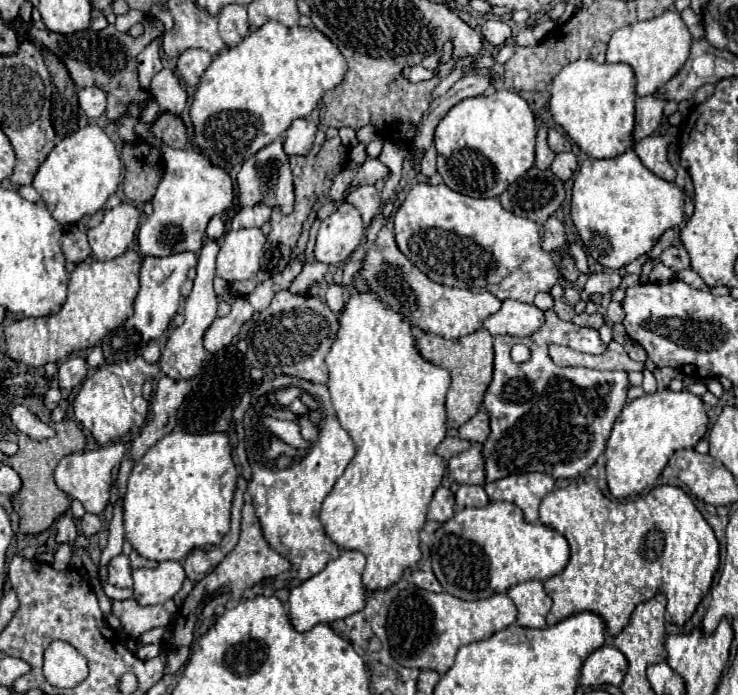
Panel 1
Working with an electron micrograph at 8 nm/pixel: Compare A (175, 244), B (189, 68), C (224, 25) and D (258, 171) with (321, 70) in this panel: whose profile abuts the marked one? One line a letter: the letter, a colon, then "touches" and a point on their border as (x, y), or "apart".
A: touches (211, 161)
B: touches (204, 72)
C: touches (240, 42)
D: touches (262, 148)

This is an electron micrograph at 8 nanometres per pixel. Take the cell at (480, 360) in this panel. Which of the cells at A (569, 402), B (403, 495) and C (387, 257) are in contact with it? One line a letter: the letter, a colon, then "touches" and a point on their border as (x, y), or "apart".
A: touches (493, 372)
B: touches (449, 383)
C: touches (453, 338)

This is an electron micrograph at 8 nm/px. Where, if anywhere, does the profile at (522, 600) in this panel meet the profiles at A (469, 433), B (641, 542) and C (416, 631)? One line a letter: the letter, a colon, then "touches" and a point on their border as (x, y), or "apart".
A: apart
B: touches (551, 600)
C: touches (513, 604)

